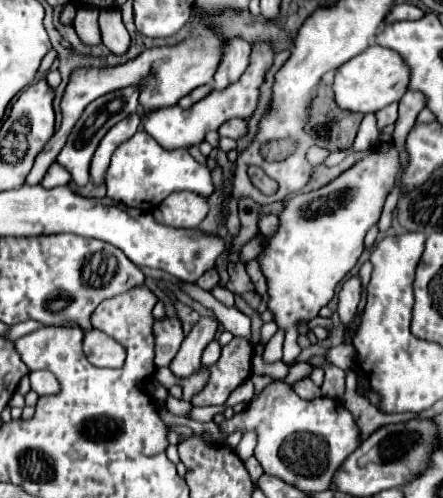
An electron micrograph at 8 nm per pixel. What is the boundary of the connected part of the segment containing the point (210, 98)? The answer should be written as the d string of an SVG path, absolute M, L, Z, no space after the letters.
M252 45L252 55L250 55L250 65L246 69L246 73L240 77L238 83L228 85L222 91L212 89L210 95L206 95L202 101L198 101L194 107L188 109L180 109L178 105L174 107L162 107L158 111L144 111L142 115L142 125L146 131L150 131L150 135L164 147L164 149L180 149L180 147L190 147L190 145L198 145L208 129L218 129L224 121L232 119L232 117L240 117L240 119L248 119L254 113L256 107L256 99L258 99L258 89L264 81L264 73L270 67L274 59L274 51L268 45Z

